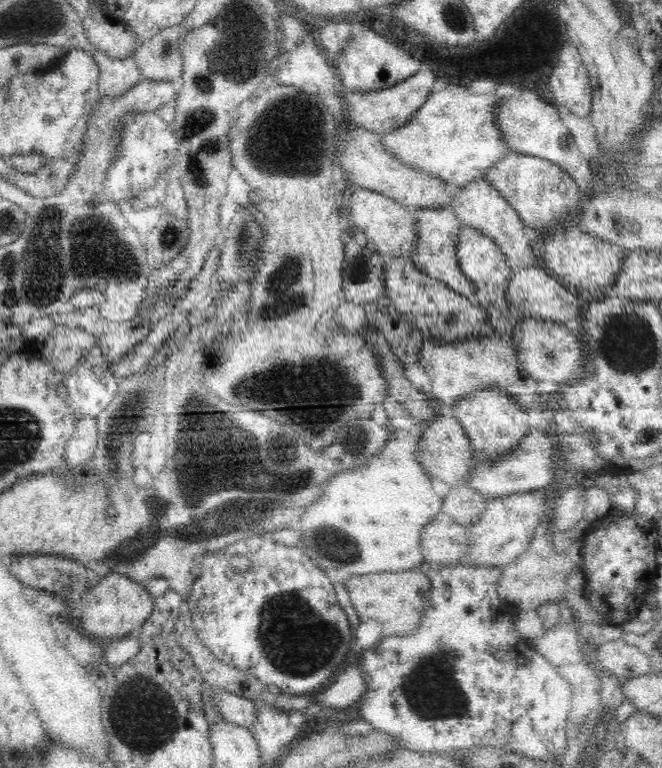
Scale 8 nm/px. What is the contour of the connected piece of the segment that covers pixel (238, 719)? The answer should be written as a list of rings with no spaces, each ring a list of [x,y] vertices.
[[[221,690],[213,697],[213,702],[227,721],[236,724],[236,726],[252,729],[258,721],[259,703],[249,700],[249,698]]]

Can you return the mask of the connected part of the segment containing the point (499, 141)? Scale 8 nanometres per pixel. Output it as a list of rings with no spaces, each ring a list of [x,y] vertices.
[[[470,86],[470,88],[435,89],[424,106],[406,120],[404,126],[380,134],[379,140],[386,145],[386,151],[394,153],[400,161],[459,187],[484,177],[486,170],[513,150],[504,141],[504,133],[496,121],[496,106],[500,94],[492,94],[500,88],[492,86]]]

